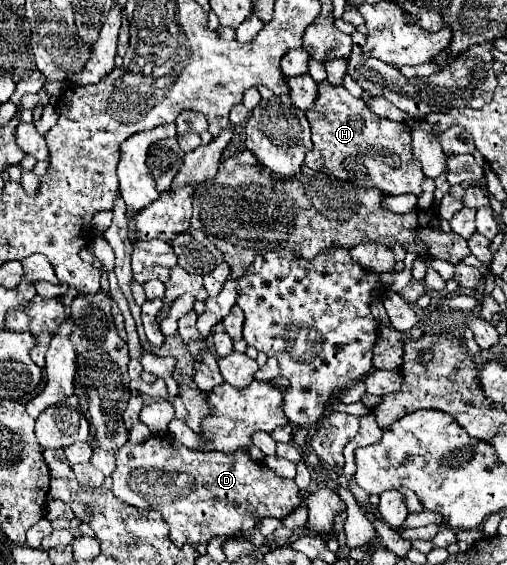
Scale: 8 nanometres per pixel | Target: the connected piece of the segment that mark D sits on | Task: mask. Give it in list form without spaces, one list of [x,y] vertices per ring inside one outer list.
[[[153,434],[149,440],[135,446],[127,442],[121,450],[117,450],[117,468],[111,474],[111,478],[113,478],[111,490],[121,502],[135,508],[161,512],[163,520],[171,528],[169,538],[177,546],[183,544],[199,546],[199,544],[207,544],[217,536],[225,536],[225,538],[237,536],[241,532],[255,528],[257,522],[267,516],[285,518],[301,504],[297,484],[289,478],[277,476],[263,462],[253,460],[247,450],[235,450],[233,454],[199,452],[183,446],[179,440],[175,440],[169,434]]]

